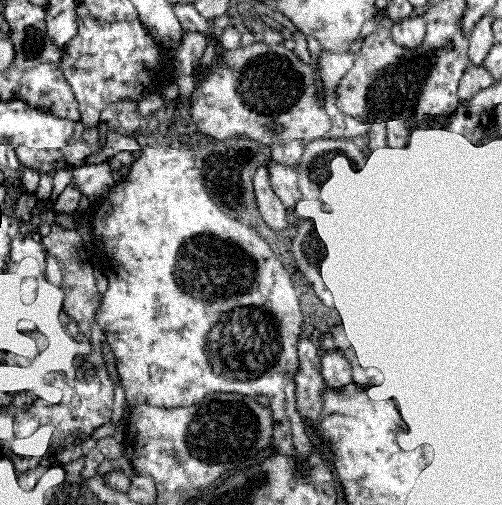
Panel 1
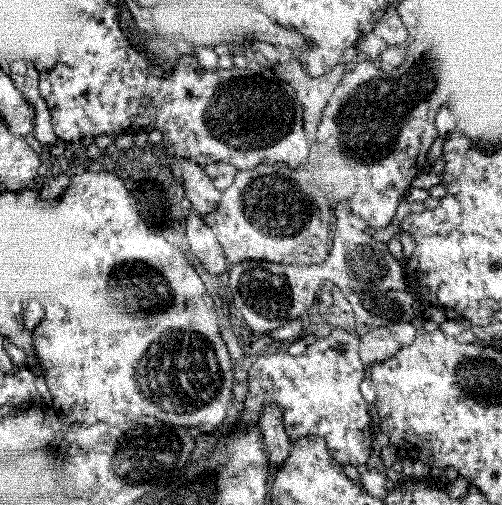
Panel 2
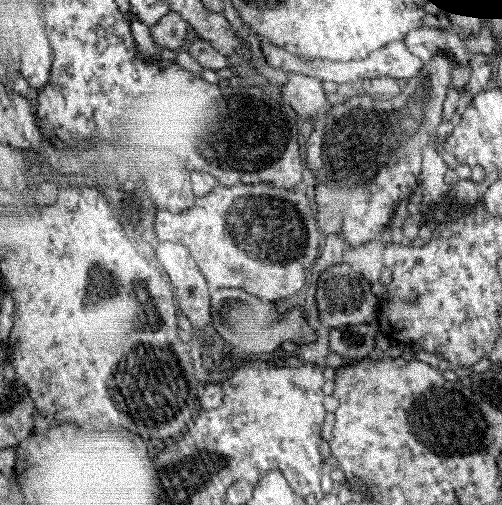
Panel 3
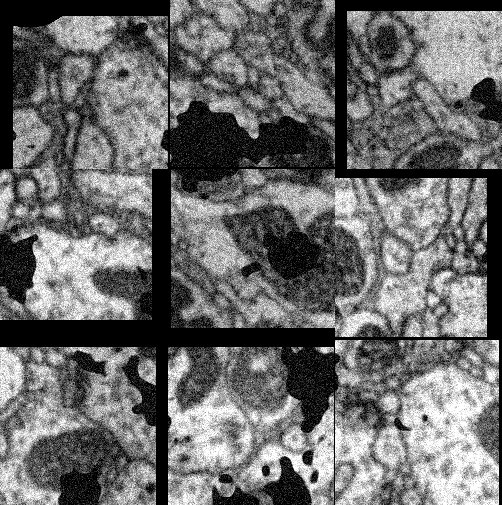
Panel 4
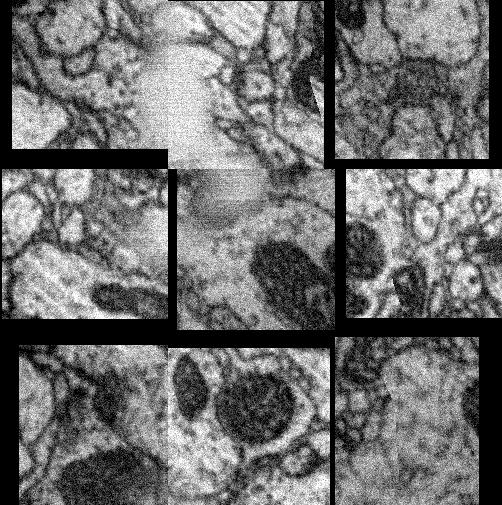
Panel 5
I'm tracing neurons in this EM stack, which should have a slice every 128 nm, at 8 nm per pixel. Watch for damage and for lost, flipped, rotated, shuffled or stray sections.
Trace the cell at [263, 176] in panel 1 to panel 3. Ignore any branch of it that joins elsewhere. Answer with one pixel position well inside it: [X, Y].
[194, 295]

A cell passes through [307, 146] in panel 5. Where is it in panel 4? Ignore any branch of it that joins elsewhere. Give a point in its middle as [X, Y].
[313, 100]

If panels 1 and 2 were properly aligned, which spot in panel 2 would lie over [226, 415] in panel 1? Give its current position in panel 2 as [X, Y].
[152, 443]

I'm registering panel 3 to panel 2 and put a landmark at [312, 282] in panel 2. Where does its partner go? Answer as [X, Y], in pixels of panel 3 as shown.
[285, 306]

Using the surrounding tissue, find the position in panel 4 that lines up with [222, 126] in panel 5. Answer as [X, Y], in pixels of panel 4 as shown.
[243, 101]

